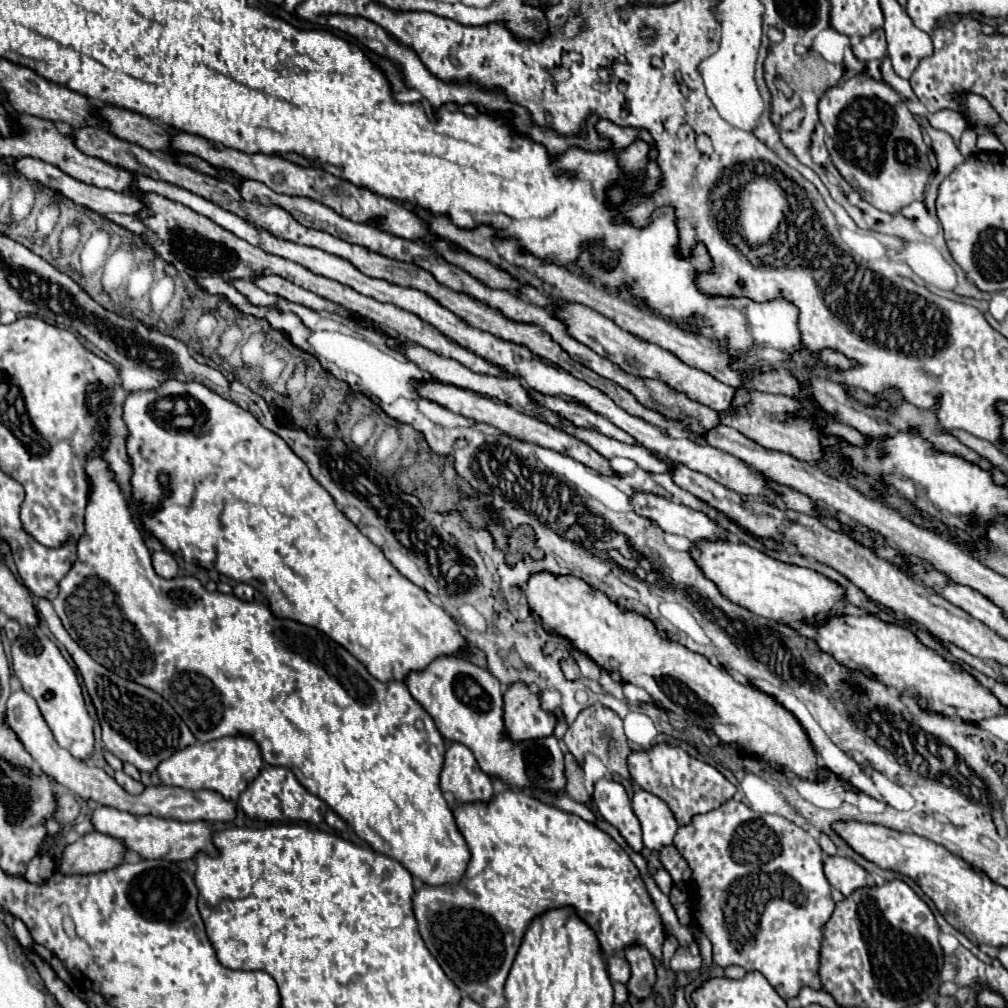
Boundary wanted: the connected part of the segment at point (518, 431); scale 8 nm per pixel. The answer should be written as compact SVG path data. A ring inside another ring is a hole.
M428 380L428 384L420 384L420 388L416 388L416 394L418 394L420 398L426 398L426 400L430 400L430 402L440 404L442 408L446 408L446 410L450 410L450 412L454 412L454 414L460 414L460 416L470 418L470 420L474 420L474 422L482 422L482 424L494 426L494 428L502 430L504 434L508 434L508 436L512 436L512 438L516 438L516 440L524 440L524 442L530 442L530 444L540 444L540 446L544 446L544 448L556 450L556 452L564 452L564 454L576 458L578 462L582 462L582 464L586 464L586 466L590 466L590 468L594 468L594 470L598 470L598 472L602 472L602 474L612 474L612 472L614 472L614 470L608 466L606 458L602 458L596 450L592 450L592 448L590 448L588 444L584 444L582 440L578 440L578 438L574 438L574 436L570 436L570 434L566 434L566 432L562 432L562 430L556 430L556 428L552 428L550 424L544 424L544 422L540 422L540 420L536 420L536 418L532 418L532 416L526 416L526 414L510 408L508 404L496 404L494 400L488 400L488 398L478 396L478 394L474 394L474 392L468 392L468 390L464 390L464 388L456 388L456 386L452 386L452 384L444 384L444 382L440 382L440 380Z

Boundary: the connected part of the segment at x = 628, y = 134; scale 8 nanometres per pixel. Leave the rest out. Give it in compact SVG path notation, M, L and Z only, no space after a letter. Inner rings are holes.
M600 120L600 122L596 124L596 130L600 132L600 136L608 136L608 138L612 140L614 148L624 148L624 146L632 144L638 136L644 138L644 140L650 140L648 132L644 132L644 130L620 128L620 126L616 126L616 124L612 124L612 122L606 122L606 120Z

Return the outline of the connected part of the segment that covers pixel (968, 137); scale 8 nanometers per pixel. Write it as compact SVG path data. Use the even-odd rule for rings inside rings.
M966 128L960 140L960 154L968 158L972 152L976 152L976 132L972 128Z

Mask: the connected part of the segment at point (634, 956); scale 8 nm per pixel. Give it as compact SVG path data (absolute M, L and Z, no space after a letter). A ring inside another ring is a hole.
M630 946L624 950L626 960L630 962L630 980L628 980L628 992L636 996L638 1000L646 1000L654 994L656 984L656 968L654 958L644 946Z

